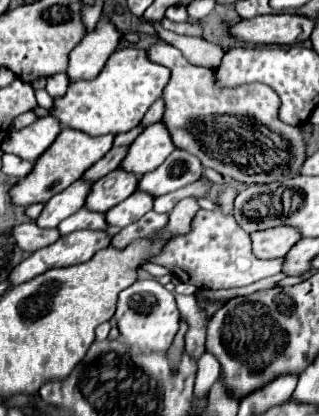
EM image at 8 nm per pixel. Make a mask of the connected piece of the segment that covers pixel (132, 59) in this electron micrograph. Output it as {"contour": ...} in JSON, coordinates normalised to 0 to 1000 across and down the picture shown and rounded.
{"contour":[[[389,115],[364,120],[326,168],[288,197],[238,197],[213,207],[201,236],[169,240],[163,274],[213,308],[257,313],[282,327],[382,322],[439,298],[470,250],[508,231],[533,168],[495,159],[458,139],[458,120]]]}

